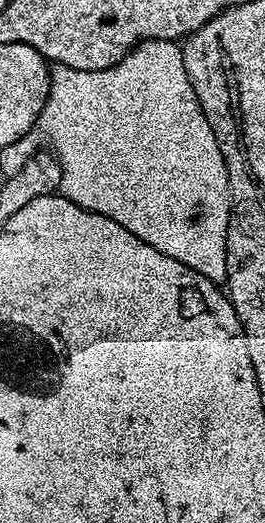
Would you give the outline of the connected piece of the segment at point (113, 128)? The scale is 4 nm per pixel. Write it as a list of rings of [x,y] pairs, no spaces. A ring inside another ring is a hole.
[[[153,40],[140,41],[135,49],[130,50],[113,68],[104,70],[74,70],[68,66],[56,65],[51,72],[51,87],[45,108],[37,123],[38,133],[47,137],[46,145],[57,155],[61,163],[61,184],[59,190],[63,197],[73,200],[86,210],[97,212],[101,216],[109,216],[109,220],[117,220],[121,228],[129,228],[137,240],[145,240],[157,252],[165,252],[165,256],[173,256],[173,260],[181,260],[185,268],[193,268],[210,282],[223,284],[227,281],[227,229],[231,219],[231,185],[225,160],[221,156],[221,148],[217,144],[217,136],[197,100],[197,92],[193,92],[193,84],[187,75],[183,63],[183,46],[178,41]]]

